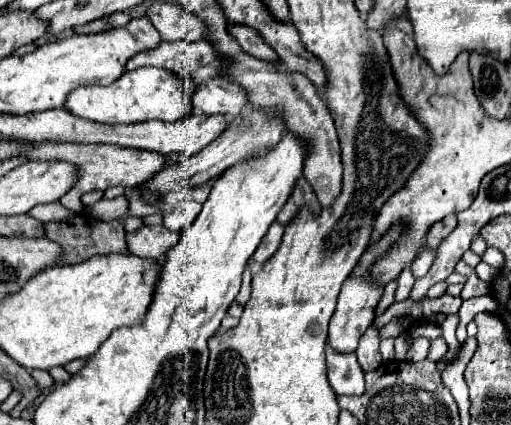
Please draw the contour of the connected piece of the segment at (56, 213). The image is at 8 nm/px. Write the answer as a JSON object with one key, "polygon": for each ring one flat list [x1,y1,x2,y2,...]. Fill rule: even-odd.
{"polygon":[[54,201,54,203,46,203,46,205,36,205,28,215,38,219,40,223,50,223,50,221,72,219,76,215,76,211,72,213,70,209,64,209,64,205,60,205,60,201]]}

